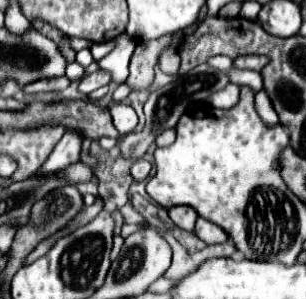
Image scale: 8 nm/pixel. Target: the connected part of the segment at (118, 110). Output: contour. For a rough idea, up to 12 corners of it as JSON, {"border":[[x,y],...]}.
{"border":[[113,103],[109,107],[113,125],[127,135],[137,125],[131,105]]}

